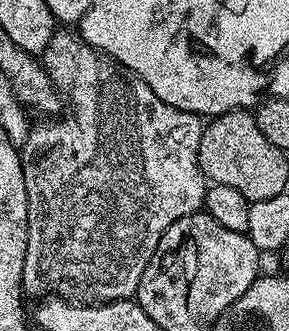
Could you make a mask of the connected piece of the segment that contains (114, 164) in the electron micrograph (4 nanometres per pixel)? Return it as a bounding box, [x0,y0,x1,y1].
[22,30,206,305]

